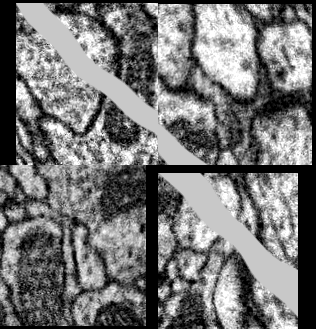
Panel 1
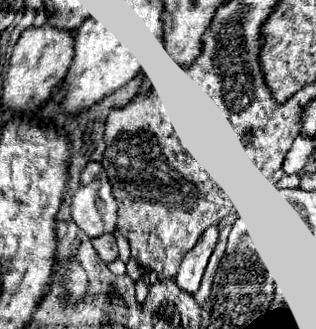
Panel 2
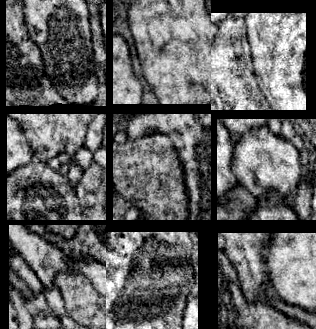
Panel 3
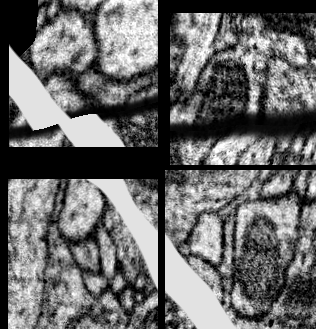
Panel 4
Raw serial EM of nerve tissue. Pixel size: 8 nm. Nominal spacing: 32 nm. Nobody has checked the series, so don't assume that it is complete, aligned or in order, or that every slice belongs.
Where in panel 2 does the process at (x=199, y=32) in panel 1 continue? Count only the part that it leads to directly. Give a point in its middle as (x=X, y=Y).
(x=107, y=51)

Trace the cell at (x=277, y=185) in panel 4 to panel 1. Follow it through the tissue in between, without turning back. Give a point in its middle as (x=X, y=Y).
(x=15, y=212)

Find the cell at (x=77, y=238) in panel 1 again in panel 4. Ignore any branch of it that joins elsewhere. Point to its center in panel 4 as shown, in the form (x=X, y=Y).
(x=207, y=244)

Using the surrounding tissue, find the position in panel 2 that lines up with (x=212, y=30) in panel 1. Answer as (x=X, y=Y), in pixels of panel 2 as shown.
(x=118, y=50)

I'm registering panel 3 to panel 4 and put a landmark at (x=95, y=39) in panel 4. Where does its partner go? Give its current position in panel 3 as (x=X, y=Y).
(x=229, y=154)

